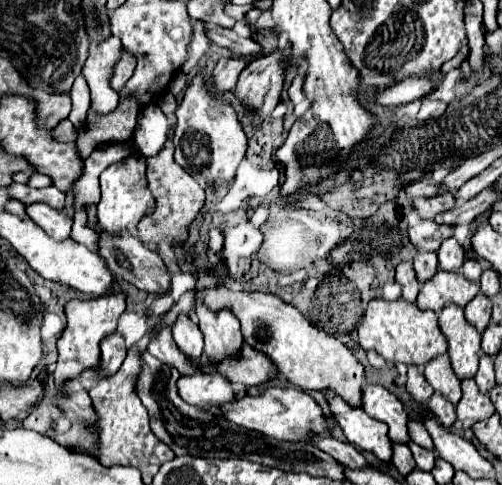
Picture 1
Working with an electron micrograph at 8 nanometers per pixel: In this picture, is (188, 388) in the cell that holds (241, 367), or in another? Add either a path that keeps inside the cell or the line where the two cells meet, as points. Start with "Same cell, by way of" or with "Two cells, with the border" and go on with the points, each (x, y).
Two cells, with the border (202, 372), (218, 372), (220, 376), (227, 377), (227, 379), (231, 381), (231, 383), (235, 386)

